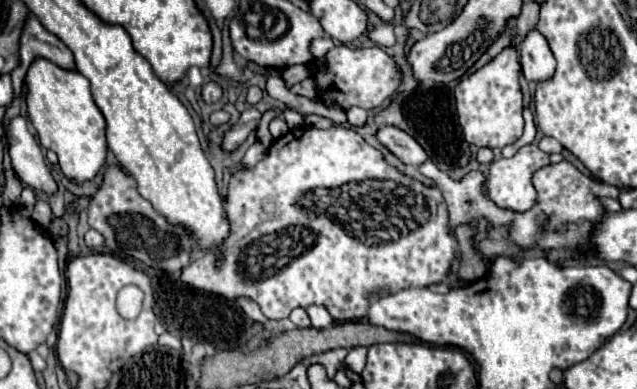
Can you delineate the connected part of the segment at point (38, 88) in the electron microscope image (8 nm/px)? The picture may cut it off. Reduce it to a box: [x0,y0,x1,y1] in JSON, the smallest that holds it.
[23,58,107,184]

